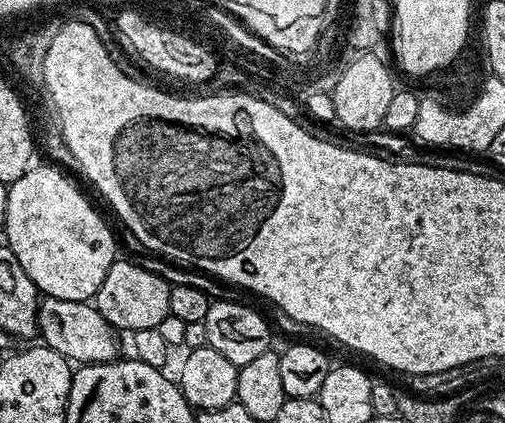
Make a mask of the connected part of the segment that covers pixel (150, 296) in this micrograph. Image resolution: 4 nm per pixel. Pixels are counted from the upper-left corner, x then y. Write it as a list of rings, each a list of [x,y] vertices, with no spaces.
[[[116,260],[108,268],[108,276],[104,276],[104,284],[100,284],[96,305],[104,320],[111,322],[114,329],[119,332],[158,328],[160,320],[164,320],[170,314],[168,308],[170,287],[171,283],[165,282],[156,271],[149,270],[146,266],[137,266],[134,262]]]

